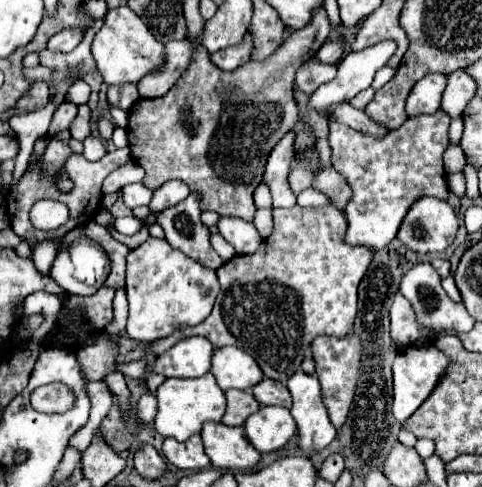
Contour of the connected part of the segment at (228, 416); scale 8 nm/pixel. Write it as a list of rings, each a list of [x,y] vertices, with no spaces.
[[[225,392],[227,396],[227,412],[223,416],[223,424],[227,426],[243,426],[243,422],[259,410],[259,402],[251,392]]]

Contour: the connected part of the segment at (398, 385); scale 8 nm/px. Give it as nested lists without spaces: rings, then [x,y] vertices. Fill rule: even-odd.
[[[411,346],[399,354],[393,362],[393,416],[403,422],[407,420],[435,390],[439,380],[449,372],[451,360],[445,352],[431,346]]]

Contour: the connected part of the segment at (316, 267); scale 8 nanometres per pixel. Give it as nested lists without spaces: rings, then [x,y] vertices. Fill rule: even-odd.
[[[295,206],[291,210],[275,208],[273,210],[275,228],[267,240],[261,242],[257,252],[235,256],[225,262],[217,270],[217,278],[221,284],[221,292],[215,300],[213,312],[207,320],[197,326],[175,330],[171,336],[155,340],[153,344],[139,344],[127,356],[125,362],[139,360],[145,354],[161,356],[179,340],[189,336],[209,336],[215,348],[221,346],[237,346],[255,358],[259,368],[267,378],[287,382],[299,368],[305,356],[305,350],[317,336],[337,336],[343,338],[353,330],[353,322],[357,316],[357,288],[373,260],[375,250],[367,246],[349,246],[345,242],[347,218],[345,212],[335,206],[323,208],[301,208]]]

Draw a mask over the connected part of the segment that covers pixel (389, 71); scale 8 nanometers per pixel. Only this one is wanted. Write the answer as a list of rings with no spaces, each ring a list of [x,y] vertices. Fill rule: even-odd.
[[[385,66],[385,68],[381,68],[381,70],[377,72],[375,80],[373,80],[373,88],[387,84],[387,82],[389,82],[393,76],[395,76],[395,68],[391,68],[391,66]]]

